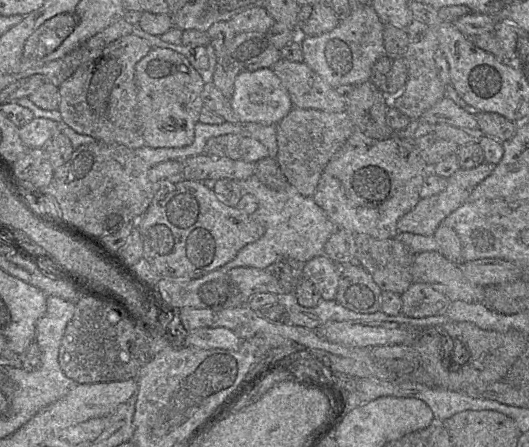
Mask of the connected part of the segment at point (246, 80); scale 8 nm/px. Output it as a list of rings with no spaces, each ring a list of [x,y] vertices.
[[[271,68],[240,72],[230,102],[240,124],[277,125],[294,107],[287,89]]]

